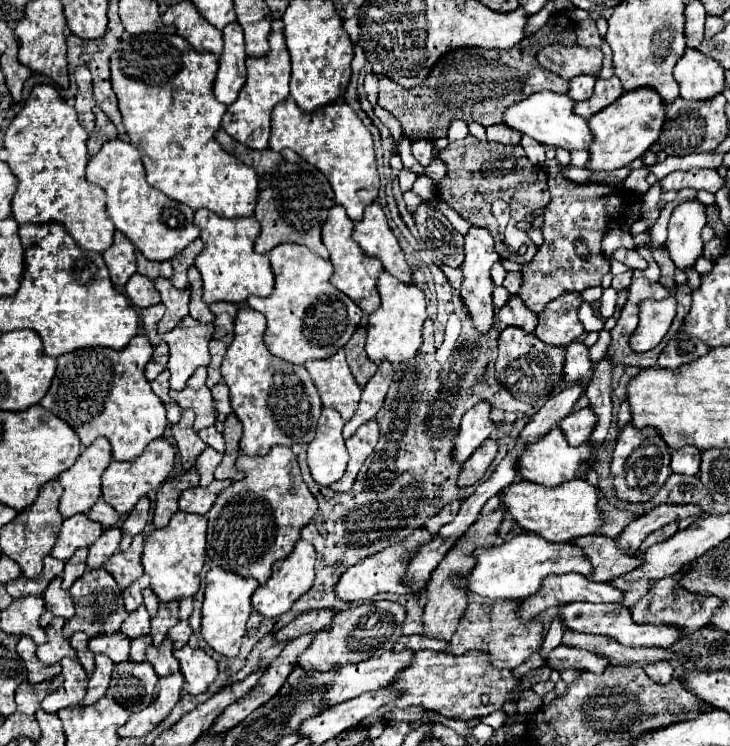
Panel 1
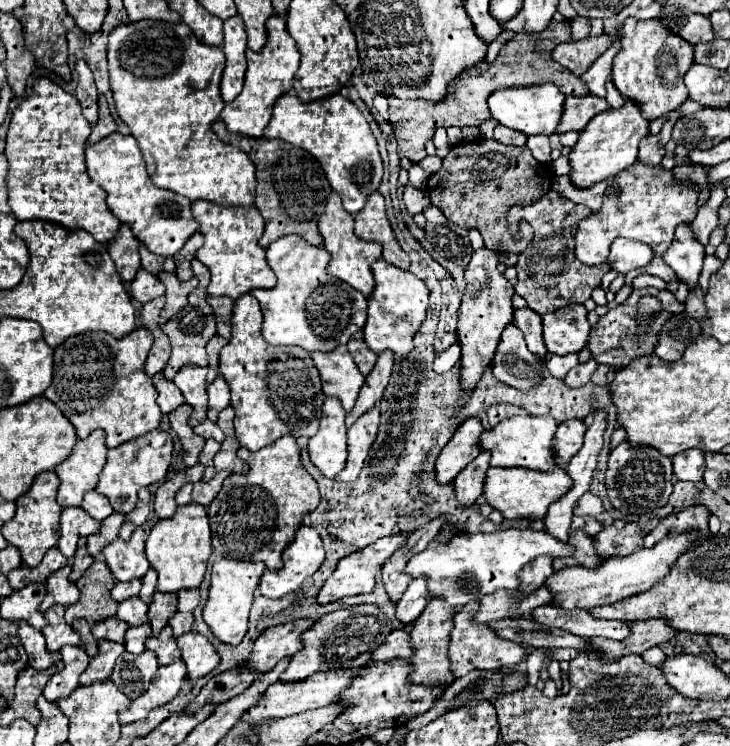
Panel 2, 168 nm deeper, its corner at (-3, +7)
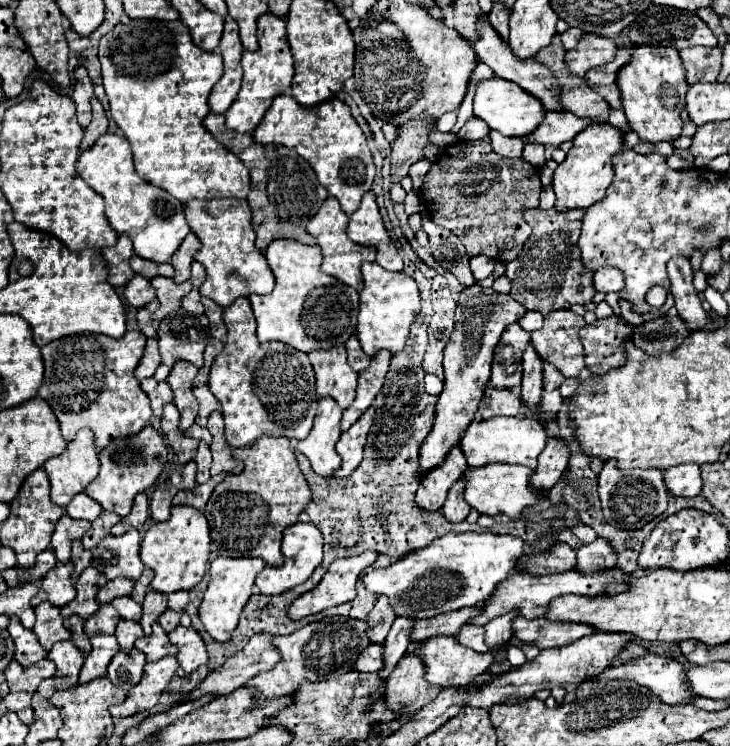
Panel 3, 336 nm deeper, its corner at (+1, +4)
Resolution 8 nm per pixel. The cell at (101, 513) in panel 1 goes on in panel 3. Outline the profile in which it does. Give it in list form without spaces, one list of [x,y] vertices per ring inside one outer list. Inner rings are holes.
[[[84,492],[76,494],[76,498],[72,498],[72,502],[66,506],[68,516],[78,520],[88,520],[88,522],[94,522],[100,516],[100,512],[102,512],[102,506]]]

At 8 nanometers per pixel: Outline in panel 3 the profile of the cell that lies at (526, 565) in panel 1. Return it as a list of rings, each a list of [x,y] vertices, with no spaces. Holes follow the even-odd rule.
[[[446,534],[430,546],[422,546],[388,568],[370,570],[364,576],[364,584],[374,594],[386,594],[396,614],[408,614],[408,618],[432,618],[442,612],[460,610],[464,606],[482,606],[496,590],[496,586],[508,578],[524,556],[524,542],[512,534]]]

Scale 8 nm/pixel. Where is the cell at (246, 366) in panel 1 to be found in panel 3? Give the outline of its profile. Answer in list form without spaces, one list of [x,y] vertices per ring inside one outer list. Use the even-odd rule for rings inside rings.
[[[238,298],[224,310],[224,324],[228,328],[226,346],[212,364],[208,386],[222,406],[226,442],[232,448],[244,448],[252,446],[260,436],[306,438],[312,430],[318,406],[314,372],[308,356],[282,342],[260,344],[248,298]]]

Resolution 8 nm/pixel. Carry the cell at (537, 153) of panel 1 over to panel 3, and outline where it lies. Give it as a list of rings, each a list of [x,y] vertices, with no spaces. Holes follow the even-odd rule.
[[[526,142],[522,158],[524,158],[526,162],[530,162],[532,166],[536,166],[536,168],[544,168],[544,166],[546,166],[546,158],[544,158],[544,146],[542,146],[542,144]]]

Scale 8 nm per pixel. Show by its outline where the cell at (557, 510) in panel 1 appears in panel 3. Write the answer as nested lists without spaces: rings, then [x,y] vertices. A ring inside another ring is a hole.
[[[488,464],[482,468],[472,468],[466,472],[468,484],[464,490],[464,498],[480,514],[488,514],[492,518],[500,514],[506,518],[520,518],[524,510],[536,506],[546,498],[544,490],[536,490],[530,484],[530,476],[532,476],[532,470],[516,464]]]

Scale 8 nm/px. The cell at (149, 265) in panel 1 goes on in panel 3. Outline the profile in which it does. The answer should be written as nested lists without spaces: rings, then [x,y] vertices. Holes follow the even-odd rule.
[[[132,256],[130,266],[132,266],[132,270],[136,274],[142,274],[144,278],[154,278],[158,274],[158,264],[156,262],[150,262],[150,260],[144,260],[140,256]]]

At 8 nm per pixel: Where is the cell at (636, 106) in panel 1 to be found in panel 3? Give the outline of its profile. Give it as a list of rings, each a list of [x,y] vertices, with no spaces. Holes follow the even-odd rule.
[[[594,122],[588,128],[584,128],[574,140],[572,148],[566,154],[566,160],[558,164],[554,170],[554,194],[556,194],[556,208],[568,210],[568,208],[588,208],[600,198],[604,198],[606,188],[614,180],[612,170],[612,158],[622,152],[624,148],[624,132],[608,122]]]

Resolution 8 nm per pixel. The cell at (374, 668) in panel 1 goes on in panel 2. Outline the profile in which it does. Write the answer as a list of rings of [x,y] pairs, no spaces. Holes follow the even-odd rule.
[[[350,669],[350,671],[324,671],[324,673],[316,673],[308,679],[304,679],[302,683],[274,683],[270,685],[264,695],[260,697],[260,701],[256,705],[252,705],[240,721],[244,723],[260,723],[266,719],[282,719],[282,717],[290,717],[290,715],[298,715],[302,711],[308,709],[316,709],[316,707],[326,707],[328,703],[334,703],[338,699],[338,695],[352,683],[352,679],[360,673],[360,669]]]

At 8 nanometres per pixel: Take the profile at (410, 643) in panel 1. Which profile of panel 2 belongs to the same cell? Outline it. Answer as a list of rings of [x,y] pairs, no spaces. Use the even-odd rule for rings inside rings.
[[[406,629],[390,631],[386,641],[372,653],[374,661],[390,661],[390,659],[410,659],[412,647],[408,641]]]

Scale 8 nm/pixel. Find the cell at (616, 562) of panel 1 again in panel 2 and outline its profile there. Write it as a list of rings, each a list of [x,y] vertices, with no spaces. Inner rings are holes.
[[[572,531],[570,533],[570,539],[568,543],[572,547],[576,547],[576,551],[564,559],[554,559],[552,567],[556,571],[560,569],[566,569],[566,567],[572,567],[572,565],[582,565],[582,567],[598,567],[602,563],[602,559],[598,557],[596,553],[596,547],[594,547],[594,539],[588,537],[584,531]]]

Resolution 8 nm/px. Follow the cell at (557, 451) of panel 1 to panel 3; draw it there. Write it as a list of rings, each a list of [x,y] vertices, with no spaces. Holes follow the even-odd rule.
[[[496,416],[482,422],[472,422],[464,436],[460,438],[460,448],[466,454],[466,462],[470,468],[480,468],[486,464],[522,464],[528,468],[536,468],[536,458],[546,446],[546,430],[544,424],[536,418],[516,418],[516,416]]]

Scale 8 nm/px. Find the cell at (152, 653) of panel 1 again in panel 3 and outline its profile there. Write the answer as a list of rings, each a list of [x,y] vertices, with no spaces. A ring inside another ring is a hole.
[[[160,624],[152,626],[152,634],[140,638],[136,642],[136,648],[146,654],[148,662],[156,662],[164,656],[174,656],[176,654],[176,646],[172,646],[172,642],[168,640],[168,634],[162,630]]]

